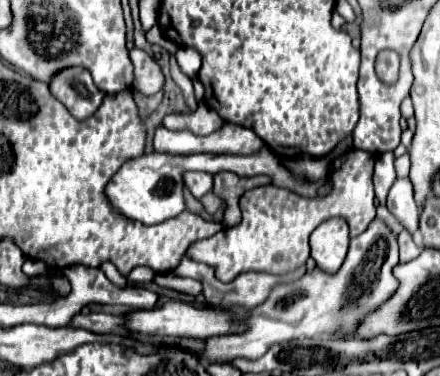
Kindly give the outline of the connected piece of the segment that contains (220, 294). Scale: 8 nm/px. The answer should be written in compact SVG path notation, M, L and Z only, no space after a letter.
M183 257L181 265L175 269L177 275L181 277L191 277L191 279L197 279L201 281L203 285L202 294L204 295L206 302L210 306L231 309L234 306L244 306L248 308L253 308L255 305L259 305L263 301L263 297L269 295L269 289L275 285L275 275L273 273L241 273L237 279L229 281L229 283L224 284L218 279L215 279L214 269L208 265L203 265L203 263L195 263L195 261L189 261Z

